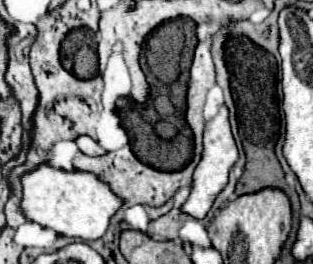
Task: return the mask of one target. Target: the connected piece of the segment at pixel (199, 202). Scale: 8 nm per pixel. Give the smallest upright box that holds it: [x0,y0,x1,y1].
[182,105,238,219]

